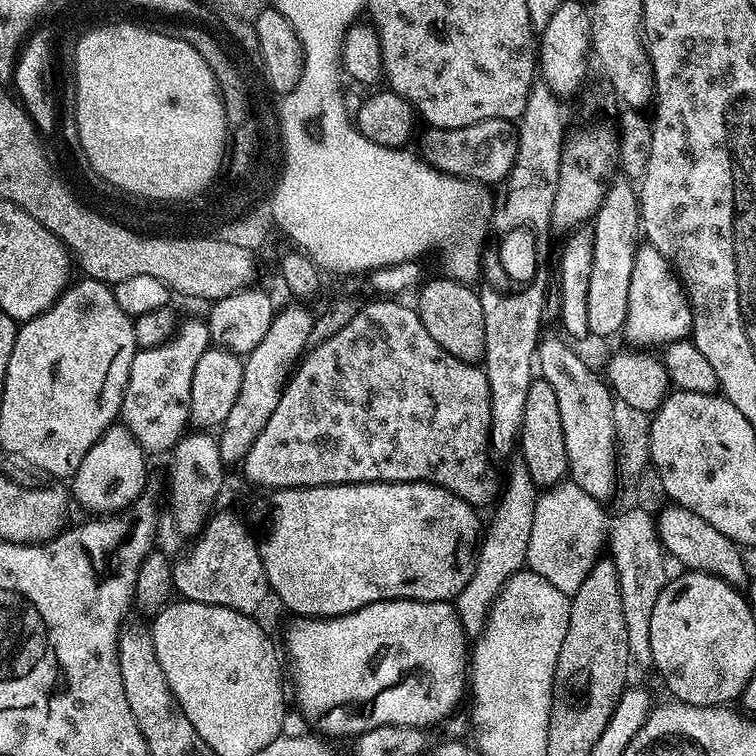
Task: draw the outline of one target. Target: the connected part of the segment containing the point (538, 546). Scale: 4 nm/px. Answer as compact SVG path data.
M563 480L545 489L535 504L525 565L546 578L566 595L577 592L591 568L599 560L605 545L607 517L603 505L571 480Z

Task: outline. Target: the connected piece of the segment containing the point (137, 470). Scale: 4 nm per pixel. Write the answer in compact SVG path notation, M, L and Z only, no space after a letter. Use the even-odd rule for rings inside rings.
M117 422L104 431L102 438L86 450L82 466L70 478L70 492L88 514L115 514L131 508L132 503L145 495L148 484L148 468L144 465L144 447L136 441L134 434Z

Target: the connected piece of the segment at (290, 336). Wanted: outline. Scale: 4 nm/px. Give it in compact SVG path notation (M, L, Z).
M300 304L293 305L282 311L279 309L273 315L265 337L245 357L242 385L237 401L234 402L233 409L227 414L226 422L221 425L217 435L219 456L226 466L243 463L255 438L262 432L270 416L274 414L274 409L284 393L288 377L295 371L296 365L305 355L314 318L304 309L307 307Z

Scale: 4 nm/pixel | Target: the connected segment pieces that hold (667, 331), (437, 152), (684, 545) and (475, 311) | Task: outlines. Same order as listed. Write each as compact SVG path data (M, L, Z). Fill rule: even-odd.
M637 247L633 256L630 296L622 336L637 349L652 350L655 344L667 346L685 339L691 333L692 305L688 303L688 293L684 291L684 285L680 283L668 259L658 254L654 247L643 247Z
M490 118L474 122L470 126L457 128L425 127L424 137L420 140L419 155L432 168L447 172L450 176L459 176L462 180L479 182L484 186L493 186L507 181L510 170L516 161L517 125L510 120Z
M671 505L661 515L657 515L656 523L663 549L669 555L671 553L682 564L680 566L683 569L720 577L737 590L747 587L750 573L746 570L741 547L726 535L715 530L714 526L710 526L700 515L681 508L679 505Z
M447 278L432 280L426 284L419 289L420 301L415 301L414 304L422 326L426 326L430 338L434 338L434 342L438 342L438 346L442 346L446 354L454 354L454 358L467 364L479 365L483 361L486 346L486 330L482 322L479 291L475 287Z

